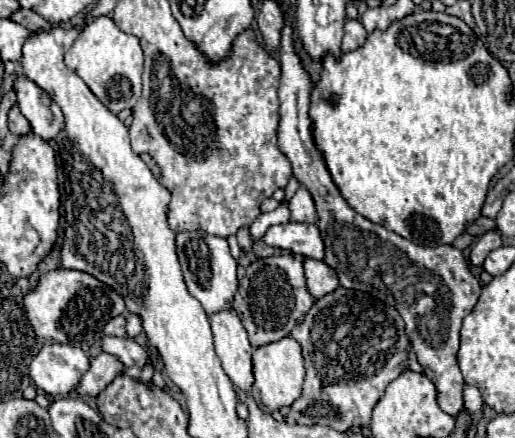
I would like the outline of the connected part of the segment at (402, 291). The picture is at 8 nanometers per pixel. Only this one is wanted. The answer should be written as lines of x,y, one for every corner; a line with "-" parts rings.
286,21
282,29
282,83
278,89
280,97
280,127
278,127
278,145
292,163
294,177
308,187
318,209
318,227
322,241
326,245
324,263
330,265
340,279
340,285
346,289
368,291
378,299
384,299
388,305
396,303
398,313
406,321
406,335
416,351
418,363
424,367
424,375
438,389
438,405
444,413
456,417
462,407
464,379
458,367
458,345
460,345
460,327
462,319
474,309
482,285
470,273
468,263
460,249
452,245
438,247
420,247
408,239
388,231
384,225
376,225
364,215
356,213
348,201
342,197
338,187
332,181
332,175
312,139
312,119
308,115
312,83
304,71
300,57
292,47
292,27

